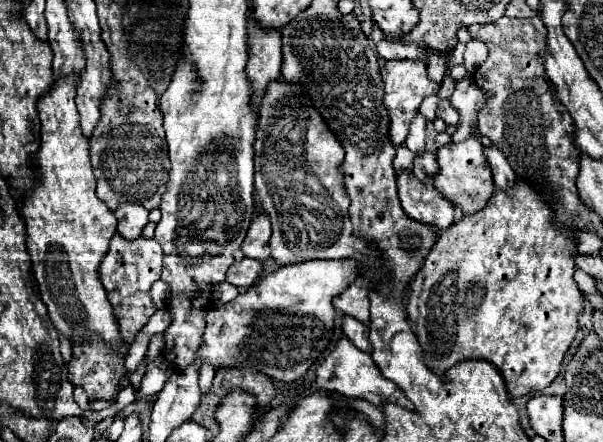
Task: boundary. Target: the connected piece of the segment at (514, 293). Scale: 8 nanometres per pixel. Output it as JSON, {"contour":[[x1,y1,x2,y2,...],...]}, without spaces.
{"contour":[[521,179,513,183,513,189,495,189,493,197,487,201,487,205,481,211,473,215,465,215,461,221,455,221,449,229,445,229,445,233,441,233,441,237,429,251,421,271,413,279,409,301,407,301,409,323,415,329,425,349,425,361,429,361,427,365,437,373,443,373,445,369,453,367,463,359,487,359,501,371,511,397,523,397,531,391,541,391,547,385,551,385,559,375,563,359,579,331,579,315,583,313,583,305,585,305,585,295,579,289,577,281,573,279,573,273,575,273,573,255,577,247,577,233,579,229,573,229,573,227,557,227,553,223,553,207,547,201,541,201,541,195,535,193,535,185,529,185,529,181,521,181]]}

